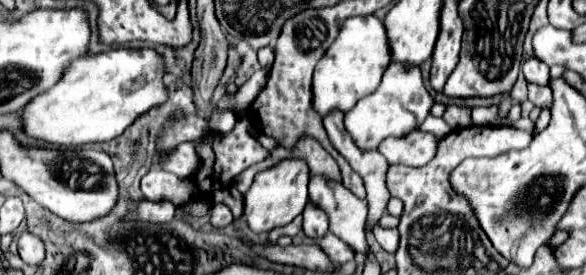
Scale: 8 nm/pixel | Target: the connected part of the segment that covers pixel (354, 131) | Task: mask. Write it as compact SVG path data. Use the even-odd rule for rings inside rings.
M389 64L379 88L373 94L361 98L357 106L345 114L345 130L361 150L377 150L385 138L405 136L419 128L429 116L433 102L433 96L423 84L419 66L405 70L401 64Z

